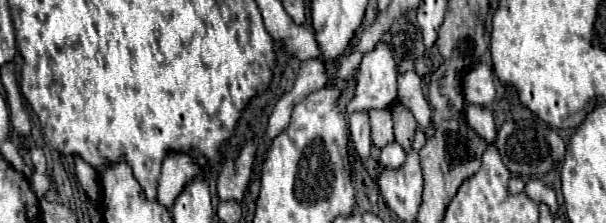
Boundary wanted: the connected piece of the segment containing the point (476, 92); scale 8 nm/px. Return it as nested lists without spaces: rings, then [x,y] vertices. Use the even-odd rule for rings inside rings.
[[[478,64],[468,74],[466,80],[462,80],[462,90],[466,92],[466,100],[474,106],[488,108],[494,102],[496,88],[494,88],[494,76],[490,66]]]

